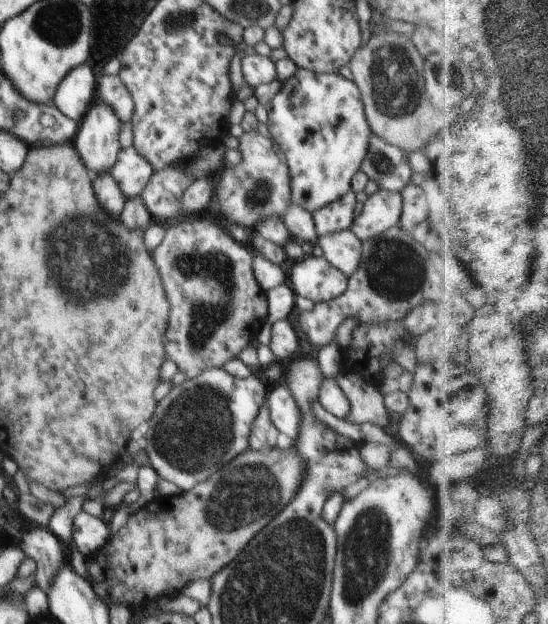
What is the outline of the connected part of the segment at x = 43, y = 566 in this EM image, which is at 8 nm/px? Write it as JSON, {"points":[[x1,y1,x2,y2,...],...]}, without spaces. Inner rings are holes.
{"points":[[34,527,26,529,24,533,17,535,22,537,18,543,22,545,22,551,36,561,36,585,42,589,48,587,50,575,54,569,60,567,64,555,62,555,62,545,58,538,47,527]]}

